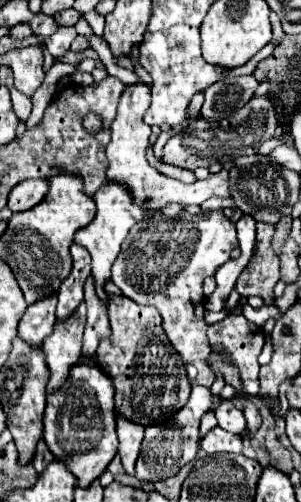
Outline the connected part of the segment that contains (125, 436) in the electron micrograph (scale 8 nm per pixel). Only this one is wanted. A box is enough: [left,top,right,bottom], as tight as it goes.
[116,415,144,475]

